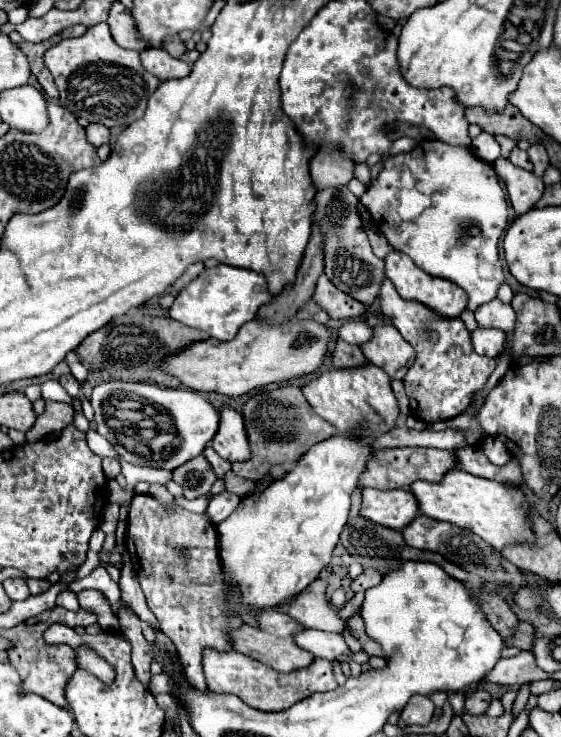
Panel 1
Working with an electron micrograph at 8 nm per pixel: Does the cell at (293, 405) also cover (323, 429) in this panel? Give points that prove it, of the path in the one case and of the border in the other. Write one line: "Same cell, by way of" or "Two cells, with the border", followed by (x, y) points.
Same cell, by way of (307, 421)

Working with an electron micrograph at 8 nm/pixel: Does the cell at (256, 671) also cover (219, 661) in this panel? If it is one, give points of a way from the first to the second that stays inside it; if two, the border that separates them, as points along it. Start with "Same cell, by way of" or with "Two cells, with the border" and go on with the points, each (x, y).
Same cell, by way of (223, 661)

